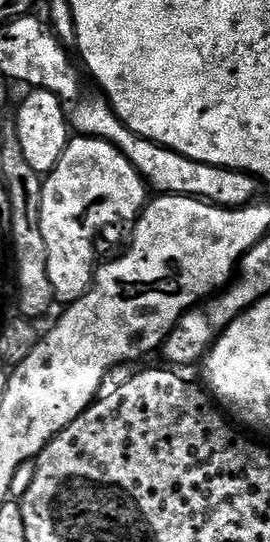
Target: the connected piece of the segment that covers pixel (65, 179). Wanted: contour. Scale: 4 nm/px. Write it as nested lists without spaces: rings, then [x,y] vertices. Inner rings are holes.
[[[92,137],[70,138],[63,157],[59,157],[59,165],[50,175],[44,176],[41,185],[41,228],[43,241],[47,245],[47,273],[51,277],[51,285],[57,294],[56,302],[61,305],[82,299],[93,284],[95,266],[93,267],[93,242],[104,227],[113,223],[117,215],[117,207],[134,207],[140,209],[147,202],[147,184],[141,174],[123,157],[121,150],[102,139]]]

